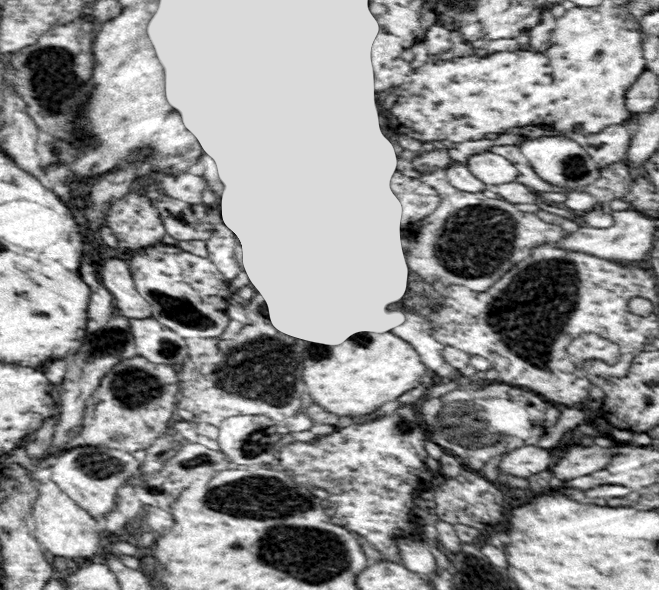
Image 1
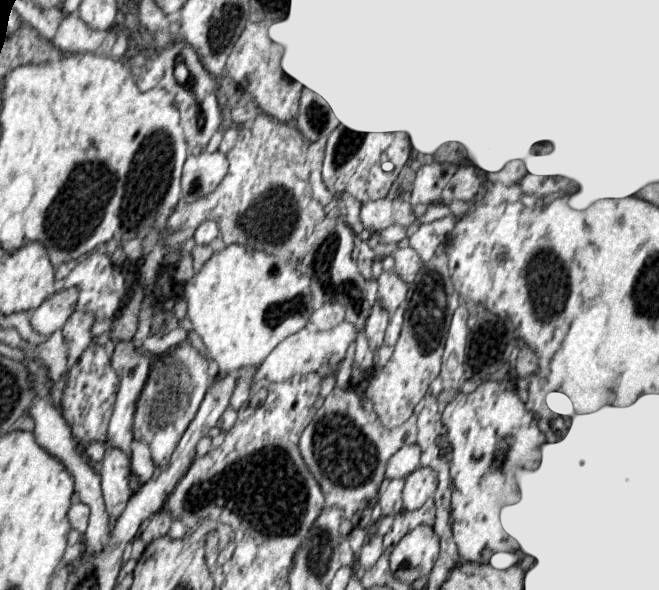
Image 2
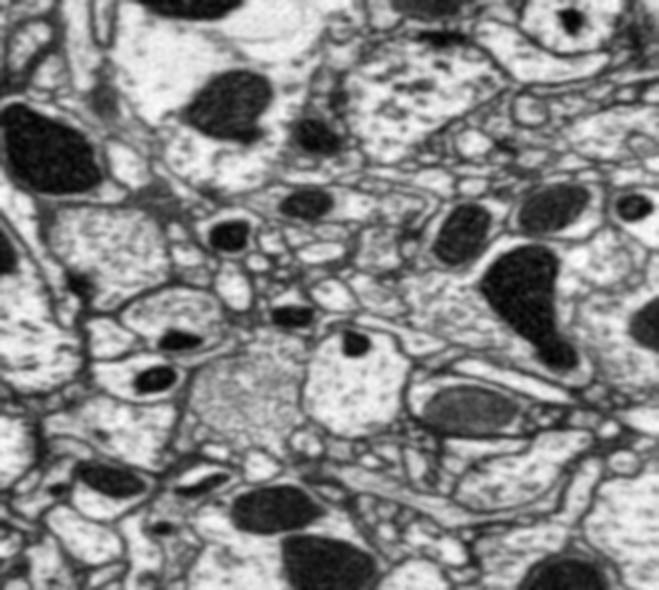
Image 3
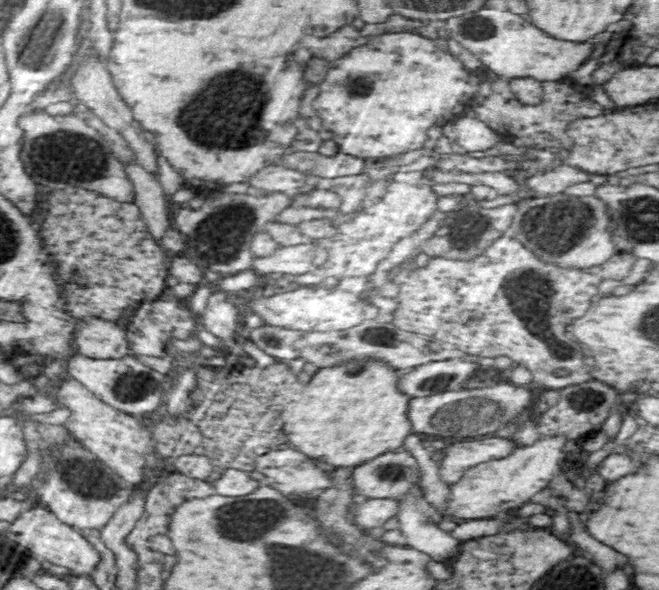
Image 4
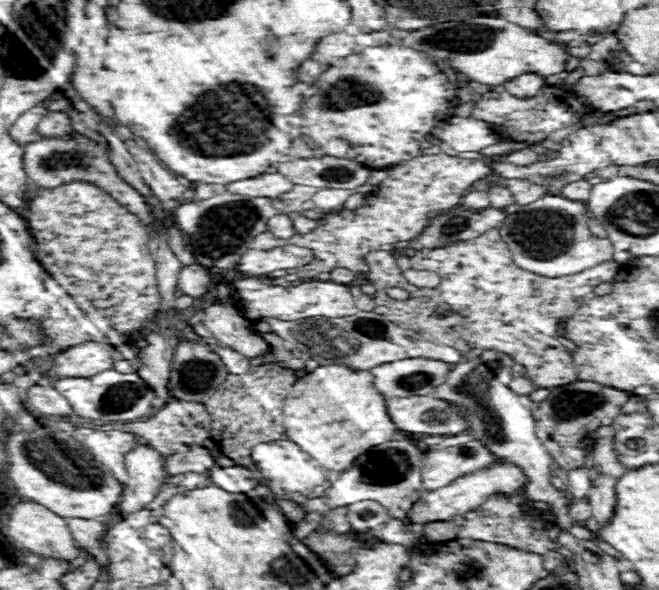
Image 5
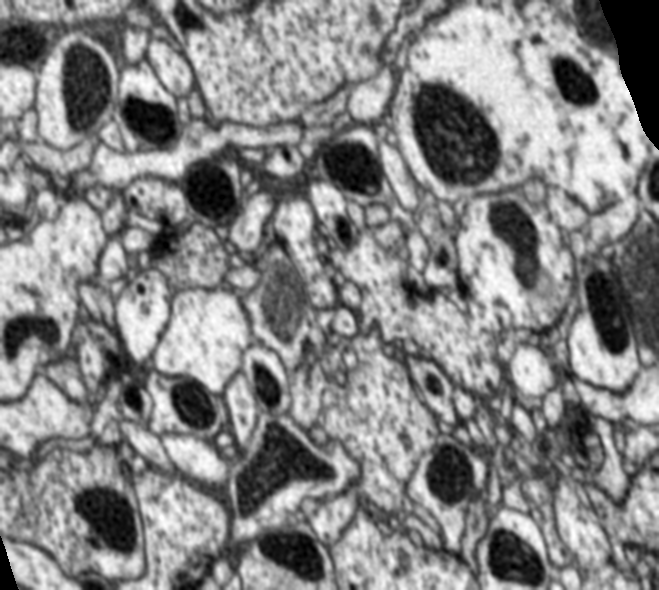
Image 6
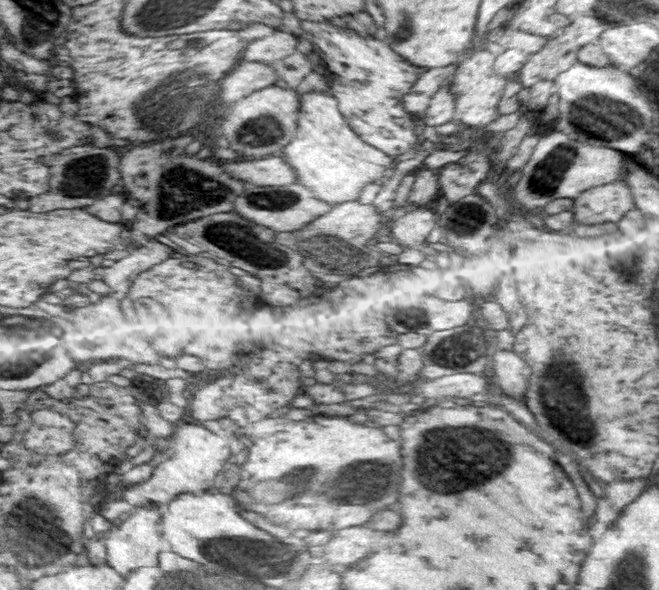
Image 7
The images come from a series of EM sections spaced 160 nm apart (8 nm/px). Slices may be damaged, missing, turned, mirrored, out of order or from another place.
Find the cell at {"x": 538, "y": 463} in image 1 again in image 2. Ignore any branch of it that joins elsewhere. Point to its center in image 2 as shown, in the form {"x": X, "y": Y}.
{"x": 132, "y": 367}

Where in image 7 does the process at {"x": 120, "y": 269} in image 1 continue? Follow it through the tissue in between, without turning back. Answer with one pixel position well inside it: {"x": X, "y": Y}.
{"x": 610, "y": 202}

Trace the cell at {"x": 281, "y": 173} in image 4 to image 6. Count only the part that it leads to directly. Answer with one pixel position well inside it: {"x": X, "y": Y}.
{"x": 400, "y": 182}

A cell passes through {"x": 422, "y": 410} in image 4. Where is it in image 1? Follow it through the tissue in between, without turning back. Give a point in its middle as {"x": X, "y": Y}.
{"x": 474, "y": 424}

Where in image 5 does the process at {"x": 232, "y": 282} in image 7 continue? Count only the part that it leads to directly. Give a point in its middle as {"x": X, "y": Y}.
{"x": 504, "y": 309}

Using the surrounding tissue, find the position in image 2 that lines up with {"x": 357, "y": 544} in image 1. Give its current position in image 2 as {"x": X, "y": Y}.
{"x": 67, "y": 271}

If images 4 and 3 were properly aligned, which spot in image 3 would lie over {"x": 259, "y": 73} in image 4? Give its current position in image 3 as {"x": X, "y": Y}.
{"x": 262, "y": 79}

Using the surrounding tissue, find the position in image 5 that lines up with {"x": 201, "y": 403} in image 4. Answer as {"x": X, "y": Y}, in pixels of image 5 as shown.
{"x": 209, "y": 392}

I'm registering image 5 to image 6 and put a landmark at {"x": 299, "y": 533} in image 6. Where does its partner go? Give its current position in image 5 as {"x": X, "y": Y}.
{"x": 543, "y": 405}

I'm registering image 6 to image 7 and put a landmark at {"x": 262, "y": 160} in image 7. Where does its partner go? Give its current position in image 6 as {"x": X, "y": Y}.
{"x": 223, "y": 392}

